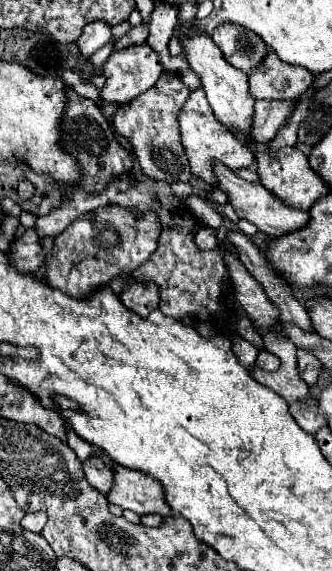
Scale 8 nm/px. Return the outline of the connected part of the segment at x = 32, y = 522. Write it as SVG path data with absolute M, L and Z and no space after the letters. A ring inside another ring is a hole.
M36 512L36 514L26 514L22 518L22 528L30 530L30 532L42 532L46 524L46 514L44 512Z

